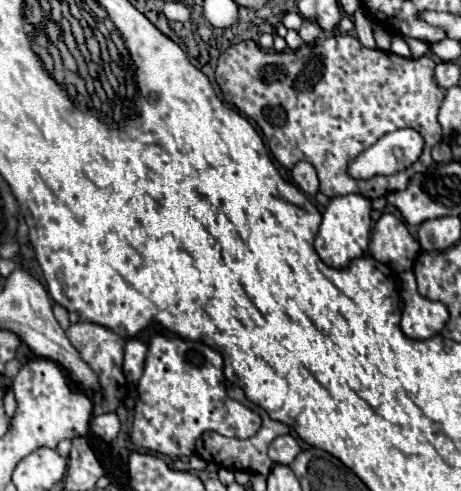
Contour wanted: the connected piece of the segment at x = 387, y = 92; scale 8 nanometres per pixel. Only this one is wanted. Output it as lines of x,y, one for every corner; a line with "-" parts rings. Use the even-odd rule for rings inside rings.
327,36
323,40
317,40
315,44
301,46
297,52
263,50
257,42
243,40
221,52
215,74
223,98
229,104
235,104
243,116
255,120
255,124
263,130
265,138
269,140
271,154
285,170
291,170
297,162
305,160
313,164
313,168
317,170
321,192
325,196
333,198
339,194
355,192
373,200
391,192
405,190
415,174
426,172
434,164
431,152
433,146
441,142
441,126
437,122
437,112
443,102
445,90
435,84
433,68
435,62
429,56
411,60
379,48
367,48
359,42
359,38
353,36
-
397,128
413,128
425,138
425,148
417,164
413,164
397,176
353,180
347,174
347,162
351,162
365,148
373,146
385,132

